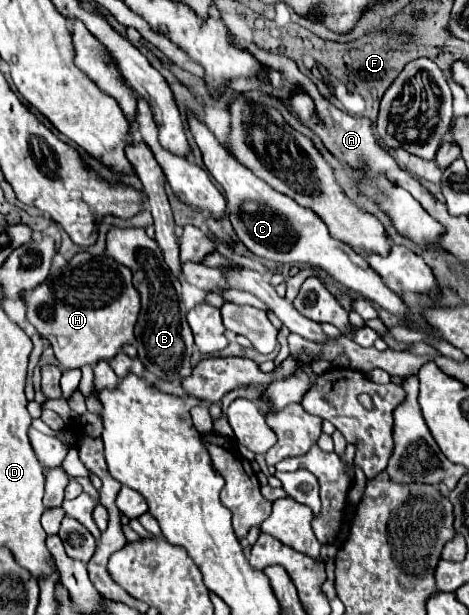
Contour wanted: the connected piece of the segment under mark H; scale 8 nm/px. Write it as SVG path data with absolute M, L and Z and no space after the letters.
M80 252L46 282L22 292L20 298L26 302L26 320L50 342L56 360L66 370L110 360L124 344L134 342L140 296L132 284L132 270L108 256Z

